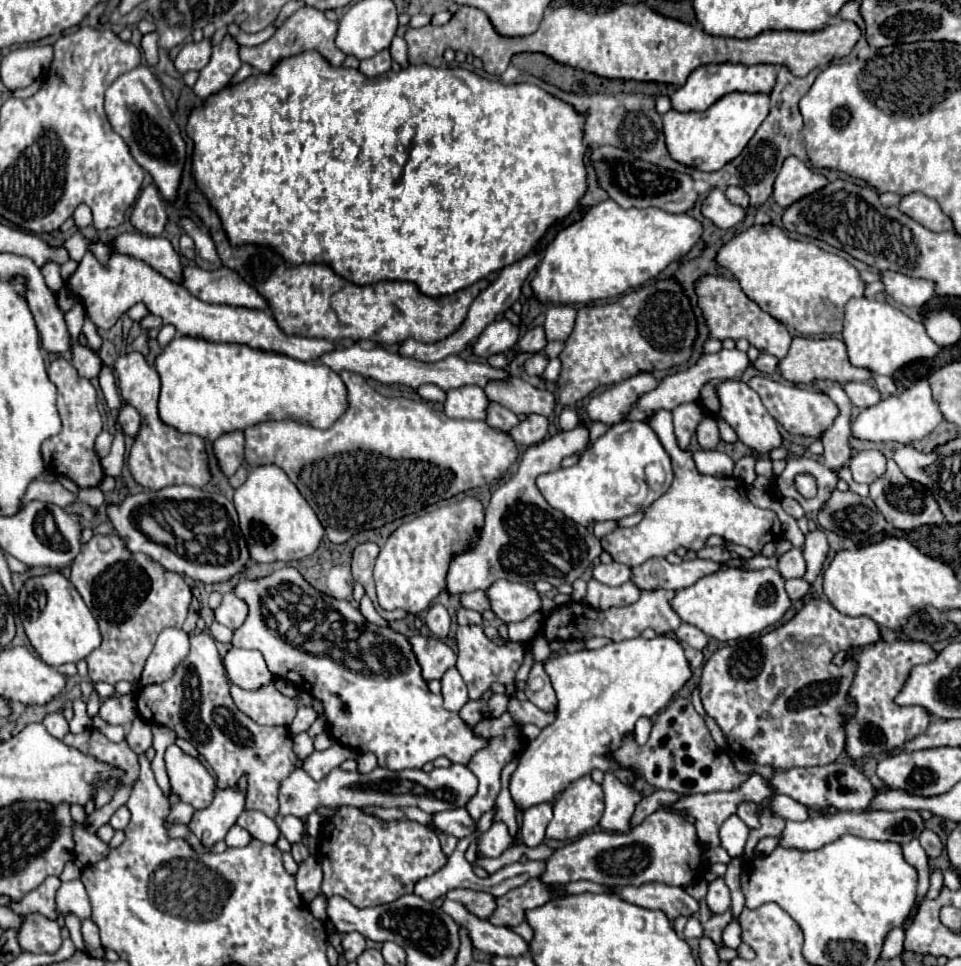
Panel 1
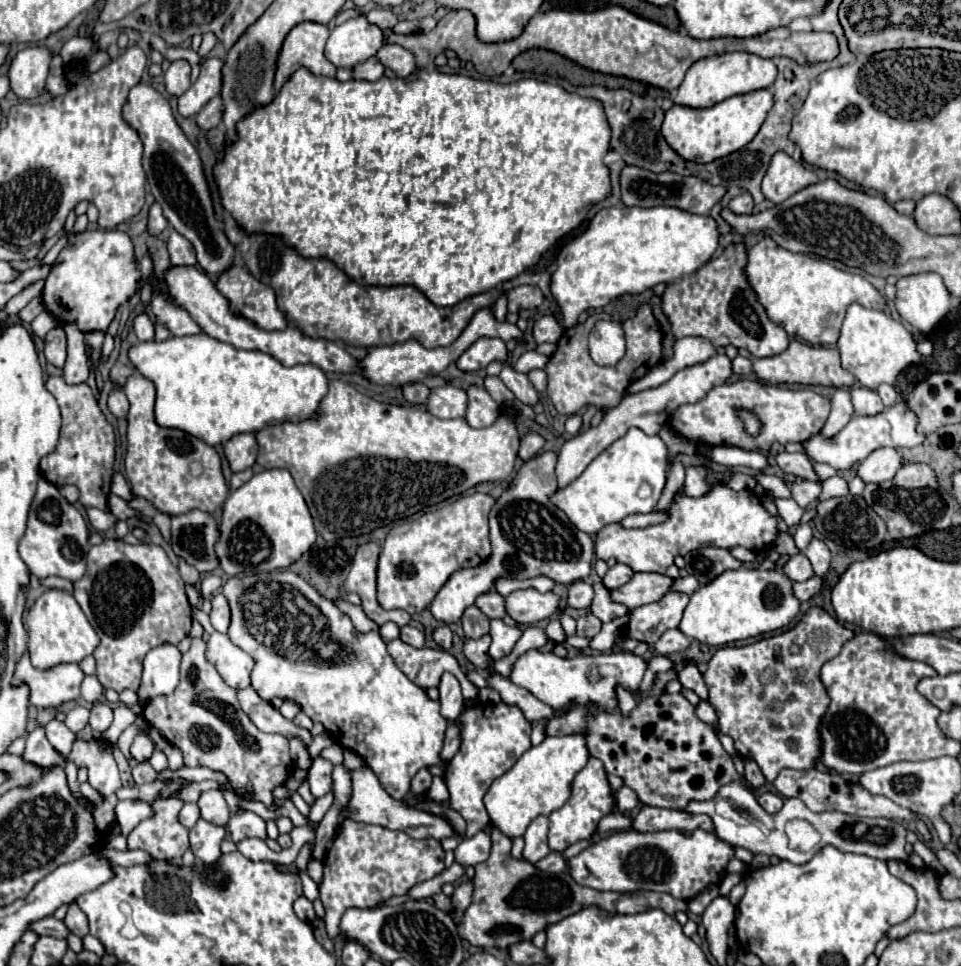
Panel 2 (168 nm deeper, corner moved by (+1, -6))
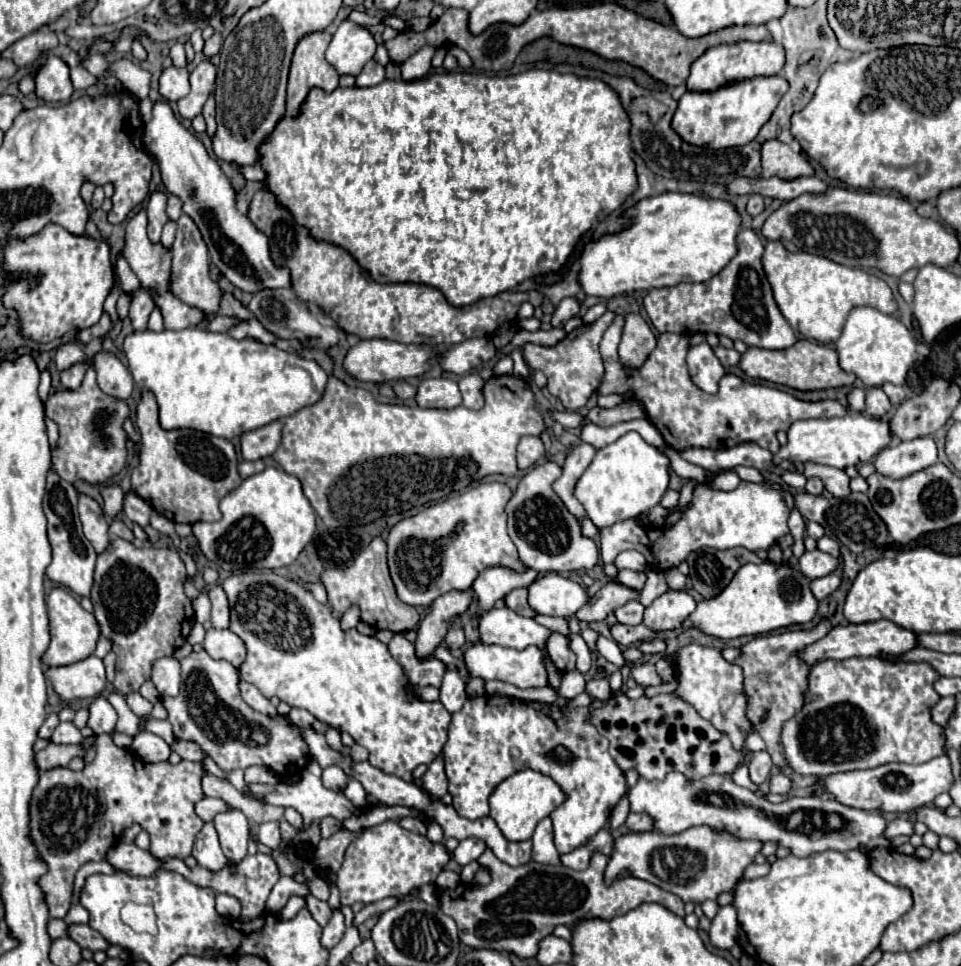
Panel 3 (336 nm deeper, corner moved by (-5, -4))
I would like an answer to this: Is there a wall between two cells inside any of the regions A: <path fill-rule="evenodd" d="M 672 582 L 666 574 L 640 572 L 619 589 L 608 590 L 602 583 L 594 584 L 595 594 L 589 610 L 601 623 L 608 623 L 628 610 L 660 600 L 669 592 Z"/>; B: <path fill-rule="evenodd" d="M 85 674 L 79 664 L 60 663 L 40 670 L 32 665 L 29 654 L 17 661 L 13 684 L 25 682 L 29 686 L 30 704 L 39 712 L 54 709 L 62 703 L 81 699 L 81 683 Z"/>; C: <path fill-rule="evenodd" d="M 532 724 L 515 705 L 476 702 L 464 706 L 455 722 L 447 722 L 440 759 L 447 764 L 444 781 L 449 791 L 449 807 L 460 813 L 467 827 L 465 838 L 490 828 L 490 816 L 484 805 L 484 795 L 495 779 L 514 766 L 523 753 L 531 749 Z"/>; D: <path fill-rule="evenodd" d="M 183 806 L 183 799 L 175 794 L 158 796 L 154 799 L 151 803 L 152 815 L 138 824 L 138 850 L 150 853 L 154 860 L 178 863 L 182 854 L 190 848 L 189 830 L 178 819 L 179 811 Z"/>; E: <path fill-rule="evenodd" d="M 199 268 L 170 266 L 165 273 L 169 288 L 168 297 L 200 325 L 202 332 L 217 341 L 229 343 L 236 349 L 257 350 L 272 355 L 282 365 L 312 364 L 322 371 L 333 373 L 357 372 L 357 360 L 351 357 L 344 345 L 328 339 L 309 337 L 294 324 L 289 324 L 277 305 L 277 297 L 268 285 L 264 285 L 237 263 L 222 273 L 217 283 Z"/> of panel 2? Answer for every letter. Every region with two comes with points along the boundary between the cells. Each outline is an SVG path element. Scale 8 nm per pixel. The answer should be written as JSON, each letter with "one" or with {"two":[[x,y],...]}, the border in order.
{"A":{"two":[[609,590],[609,596],[628,609]]},"B":"one","C":{"two":[[455,721],[459,727],[459,746],[447,764]]},"D":"one","E":{"two":[[215,283],[234,312],[261,328],[279,330],[289,324]]}}

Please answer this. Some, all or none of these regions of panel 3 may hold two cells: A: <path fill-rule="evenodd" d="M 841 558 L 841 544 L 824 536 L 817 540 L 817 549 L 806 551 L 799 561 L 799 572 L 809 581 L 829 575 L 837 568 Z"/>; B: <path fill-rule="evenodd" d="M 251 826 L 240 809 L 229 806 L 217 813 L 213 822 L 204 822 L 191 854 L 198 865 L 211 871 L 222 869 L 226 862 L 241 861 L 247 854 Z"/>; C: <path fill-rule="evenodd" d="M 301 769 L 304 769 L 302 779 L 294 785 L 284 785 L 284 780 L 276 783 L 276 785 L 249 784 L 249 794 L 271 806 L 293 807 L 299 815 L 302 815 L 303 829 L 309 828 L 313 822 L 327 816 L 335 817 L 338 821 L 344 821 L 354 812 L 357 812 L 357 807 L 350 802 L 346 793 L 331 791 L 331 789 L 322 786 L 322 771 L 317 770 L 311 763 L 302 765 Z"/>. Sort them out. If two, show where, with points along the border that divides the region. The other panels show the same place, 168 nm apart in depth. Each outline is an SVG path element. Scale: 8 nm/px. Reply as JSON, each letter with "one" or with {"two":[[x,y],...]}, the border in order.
{"A":{"two":[[817,549],[828,553],[838,558]]},"B":{"two":[[213,822],[221,851],[227,861]]},"C":"one"}

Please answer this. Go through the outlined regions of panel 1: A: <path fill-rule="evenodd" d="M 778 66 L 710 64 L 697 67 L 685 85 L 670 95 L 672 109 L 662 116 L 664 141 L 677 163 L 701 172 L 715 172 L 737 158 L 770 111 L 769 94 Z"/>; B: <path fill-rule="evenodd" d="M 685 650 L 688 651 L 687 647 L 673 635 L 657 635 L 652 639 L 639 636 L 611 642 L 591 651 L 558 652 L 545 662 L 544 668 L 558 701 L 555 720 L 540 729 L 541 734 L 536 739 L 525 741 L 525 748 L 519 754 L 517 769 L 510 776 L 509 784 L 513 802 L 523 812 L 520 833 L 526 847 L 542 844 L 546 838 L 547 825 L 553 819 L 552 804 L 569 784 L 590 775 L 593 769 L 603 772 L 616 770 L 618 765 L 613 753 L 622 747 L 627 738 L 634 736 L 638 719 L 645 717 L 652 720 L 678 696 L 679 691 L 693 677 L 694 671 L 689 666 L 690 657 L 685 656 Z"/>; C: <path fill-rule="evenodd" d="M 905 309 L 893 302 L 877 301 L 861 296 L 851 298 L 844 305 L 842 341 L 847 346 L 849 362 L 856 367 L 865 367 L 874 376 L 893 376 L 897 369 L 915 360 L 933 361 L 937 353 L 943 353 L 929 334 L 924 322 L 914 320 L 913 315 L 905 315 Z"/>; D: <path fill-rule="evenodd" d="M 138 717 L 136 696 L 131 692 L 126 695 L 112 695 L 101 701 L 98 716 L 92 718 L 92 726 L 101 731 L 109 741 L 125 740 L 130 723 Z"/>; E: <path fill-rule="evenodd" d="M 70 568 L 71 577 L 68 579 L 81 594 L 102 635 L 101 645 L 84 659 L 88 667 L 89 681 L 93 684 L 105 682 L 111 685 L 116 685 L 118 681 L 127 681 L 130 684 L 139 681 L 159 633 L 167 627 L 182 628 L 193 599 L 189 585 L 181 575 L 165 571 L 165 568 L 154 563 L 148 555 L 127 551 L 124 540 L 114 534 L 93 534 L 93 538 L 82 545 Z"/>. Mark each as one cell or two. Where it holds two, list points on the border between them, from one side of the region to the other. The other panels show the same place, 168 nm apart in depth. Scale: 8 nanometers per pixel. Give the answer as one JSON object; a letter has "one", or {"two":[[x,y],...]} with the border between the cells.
{"A":{"two":[[768,94],[764,92],[729,92],[721,96],[705,110],[681,112],[672,109]]},"B":{"two":[[551,804],[549,802],[539,802],[522,810]]},"C":"one","D":{"two":[[98,716],[106,722],[121,724],[126,729]]},"E":"one"}

